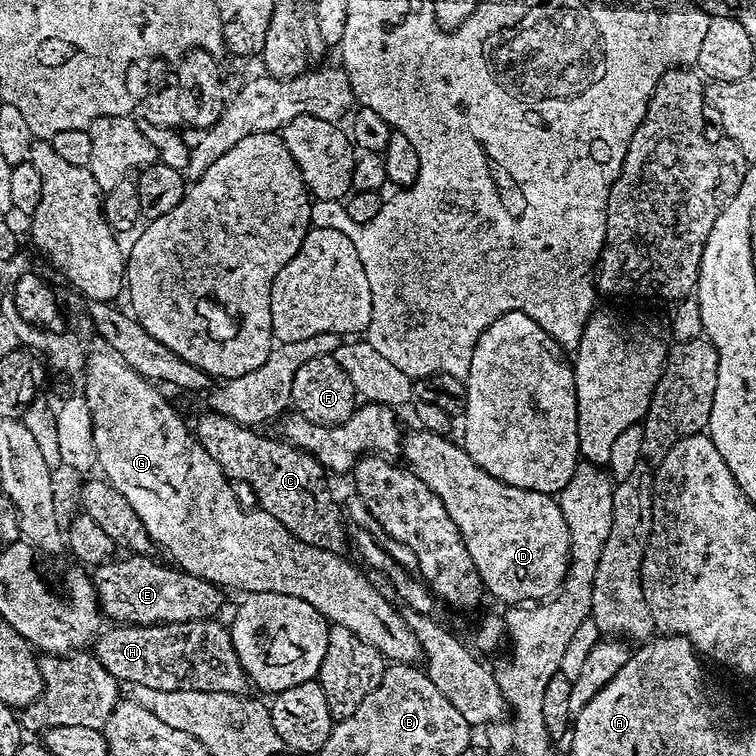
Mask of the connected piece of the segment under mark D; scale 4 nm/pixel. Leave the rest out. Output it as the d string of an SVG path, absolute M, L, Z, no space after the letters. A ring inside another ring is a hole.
M415 430L403 437L402 454L408 458L407 467L418 478L422 478L422 482L426 482L426 486L430 486L430 490L434 490L434 494L438 494L438 498L442 498L442 504L446 506L446 512L454 518L454 522L458 526L458 530L462 534L462 538L466 542L466 550L470 550L470 558L474 558L474 566L480 575L480 581L484 584L485 589L489 593L492 592L500 600L505 600L505 605L520 606L525 602L543 602L556 595L560 583L564 581L564 575L568 573L568 566L572 551L570 550L570 530L566 526L566 518L562 518L562 510L559 503L547 492L531 492L525 488L518 486L510 486L506 482L502 482L498 478L494 478L490 474L486 474L486 470L482 470L470 458L470 454L464 451L459 443L456 444L452 438L448 436L439 436L436 433L430 433L423 430Z

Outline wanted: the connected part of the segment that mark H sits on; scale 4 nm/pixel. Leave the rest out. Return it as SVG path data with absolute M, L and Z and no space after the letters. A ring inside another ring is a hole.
M219 619L191 620L177 624L116 624L108 626L100 637L94 640L94 655L102 662L102 666L118 682L132 684L136 688L149 688L159 692L195 692L243 693L248 686L244 668L240 664L231 631L222 625Z

